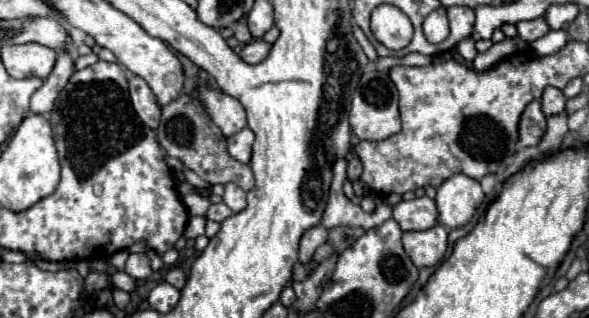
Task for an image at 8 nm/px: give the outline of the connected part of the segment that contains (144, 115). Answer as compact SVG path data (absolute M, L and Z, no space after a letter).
M131 77L129 79L129 95L131 95L131 103L133 103L133 109L139 115L139 119L147 127L157 129L159 119L161 119L161 105L157 103L157 97L149 89L149 85L141 77Z

